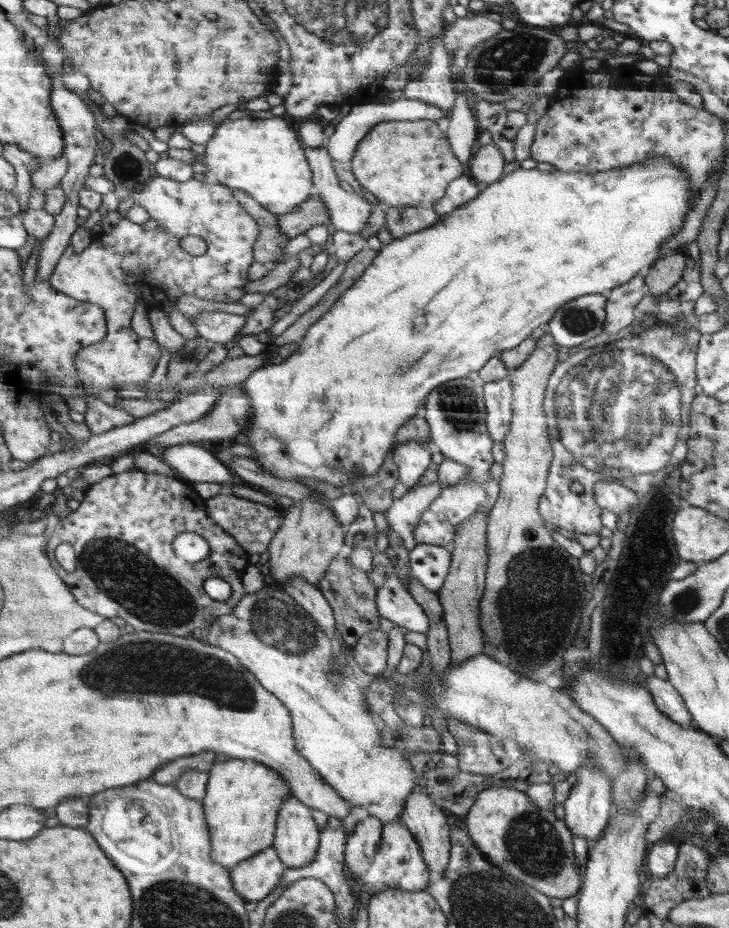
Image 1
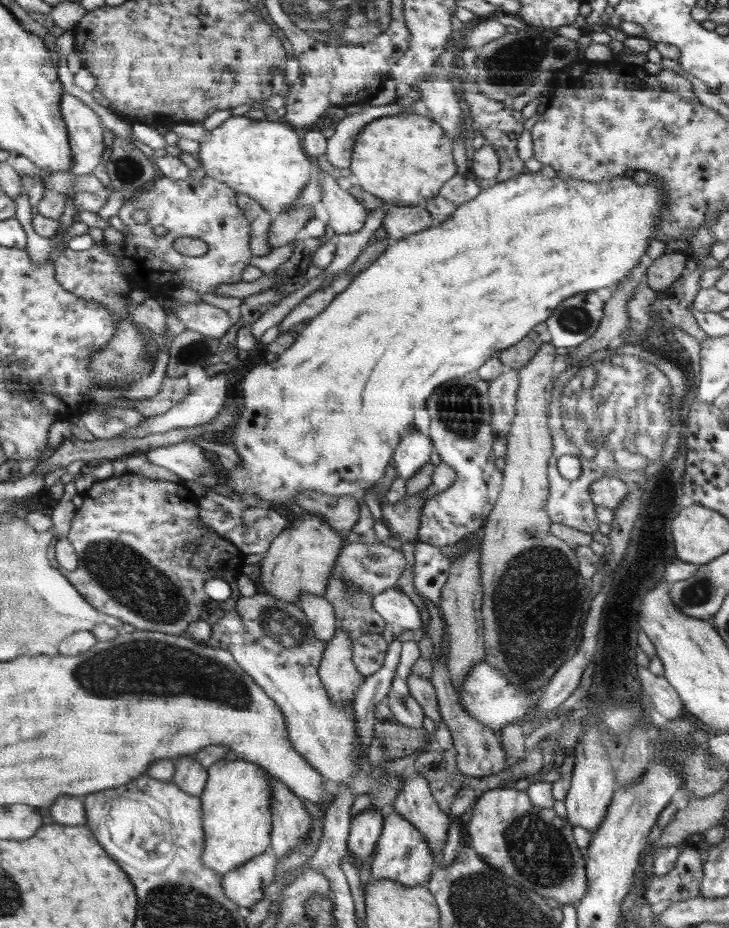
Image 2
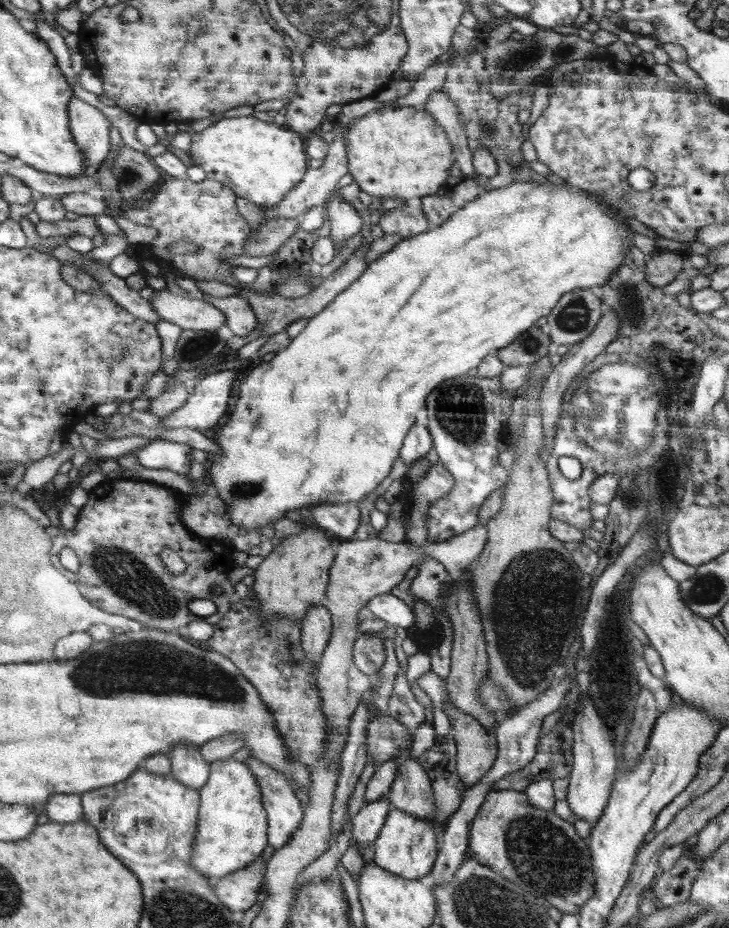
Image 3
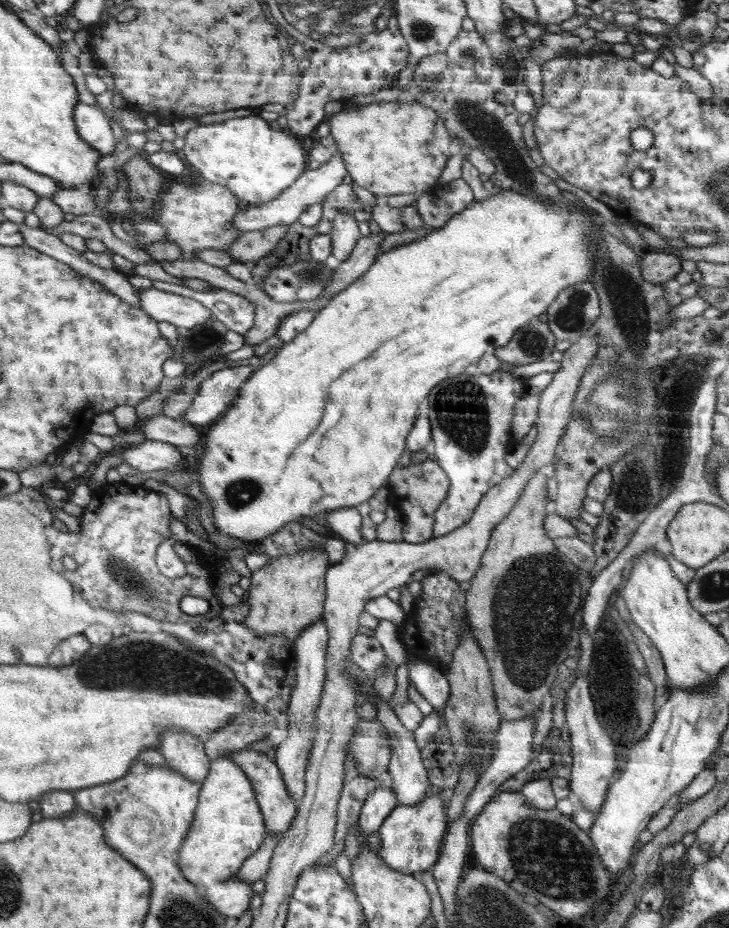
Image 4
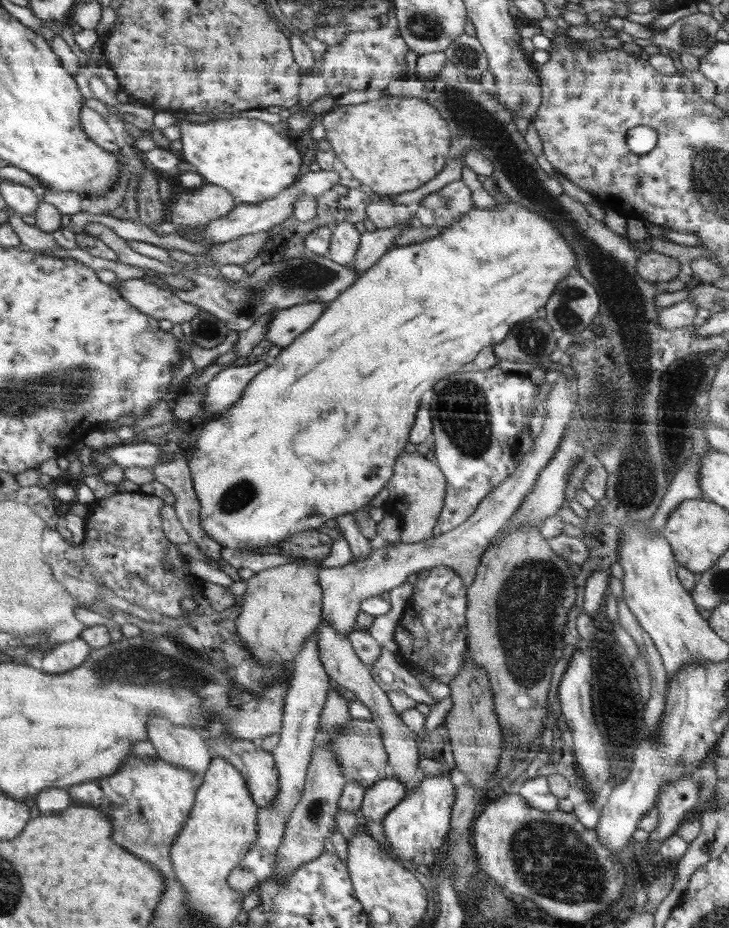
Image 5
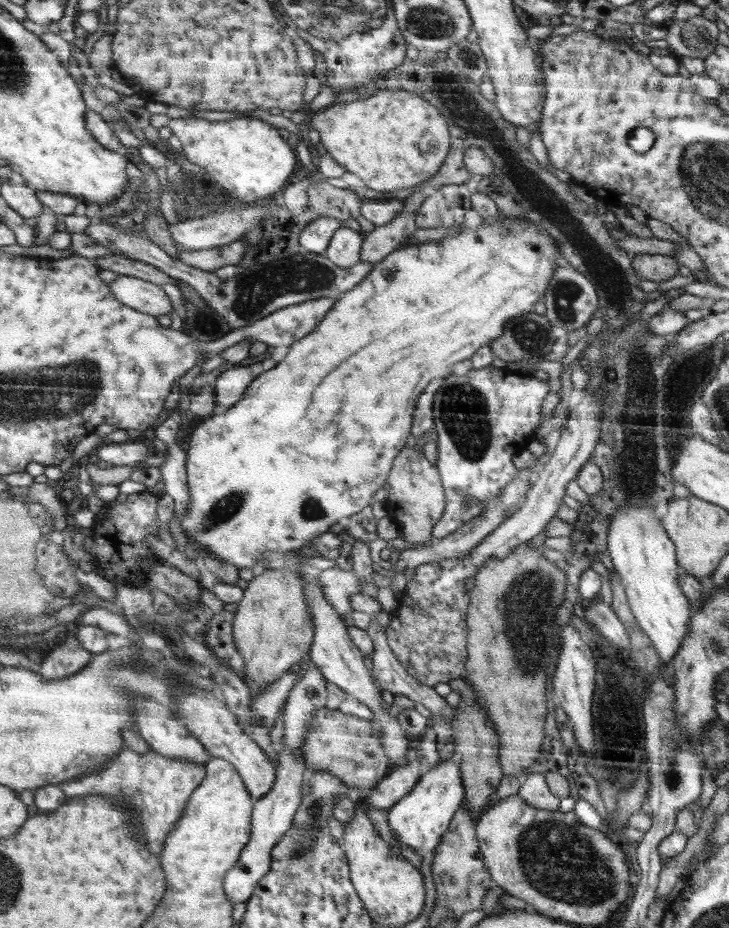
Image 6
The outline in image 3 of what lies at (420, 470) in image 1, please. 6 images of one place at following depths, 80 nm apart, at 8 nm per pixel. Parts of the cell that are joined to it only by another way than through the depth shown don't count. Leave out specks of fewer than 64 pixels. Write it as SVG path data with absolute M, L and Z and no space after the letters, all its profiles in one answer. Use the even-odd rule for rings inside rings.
M427 409L420 410L420 418L412 426L411 432L405 438L403 450L401 450L400 458L410 466L416 462L418 458L425 457L430 448L433 446L431 432L429 431L429 420L427 417Z

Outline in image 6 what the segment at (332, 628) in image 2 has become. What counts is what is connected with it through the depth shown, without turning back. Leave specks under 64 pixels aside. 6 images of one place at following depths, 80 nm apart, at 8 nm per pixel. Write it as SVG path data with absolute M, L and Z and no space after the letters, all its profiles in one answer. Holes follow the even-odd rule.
M309 653L304 655L304 660L300 662L296 674L299 676L297 683L289 692L288 702L284 707L285 729L281 740L282 748L276 752L278 764L274 784L265 796L256 801L252 836L241 850L238 862L223 878L223 893L233 906L252 897L256 885L259 884L262 877L270 872L272 849L287 834L287 830L291 828L294 822L296 809L303 804L300 787L308 774L306 772L307 755L304 753L304 746L306 746L307 734L310 732L311 718L315 717L320 709L326 707L328 693L326 692L327 679L318 665L312 661Z

